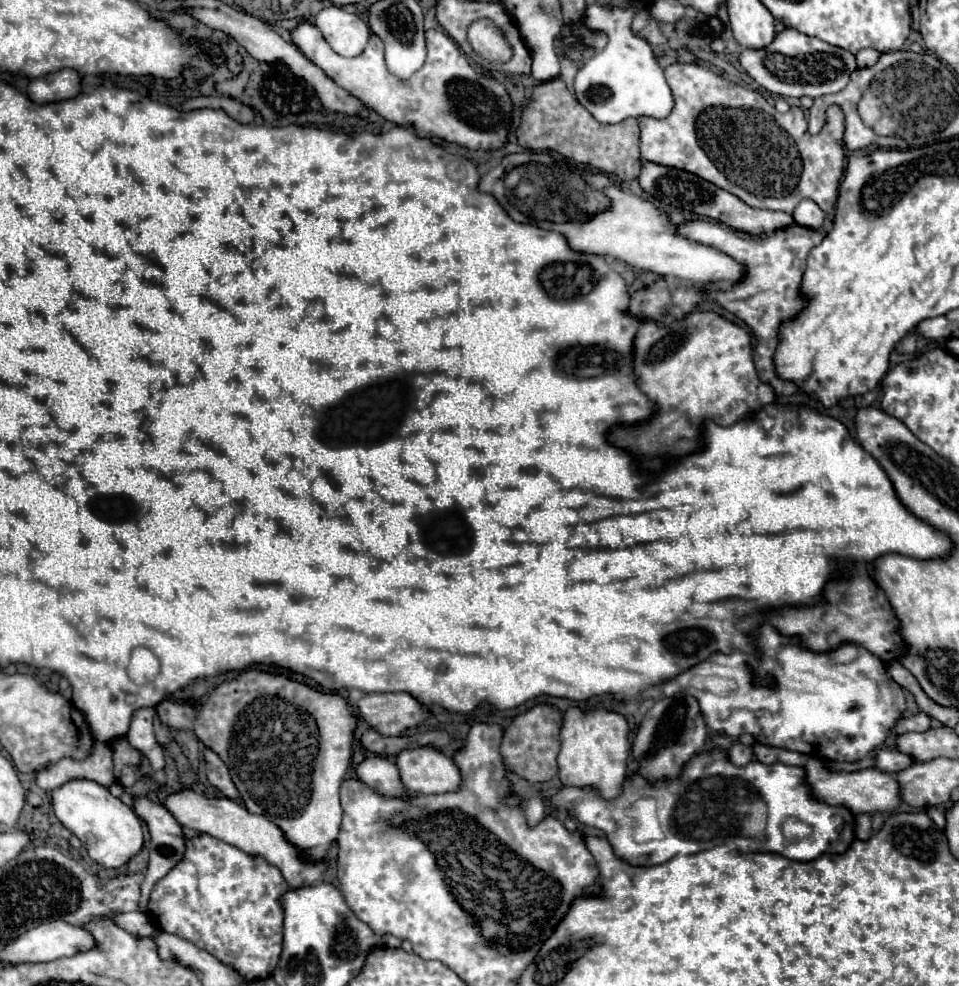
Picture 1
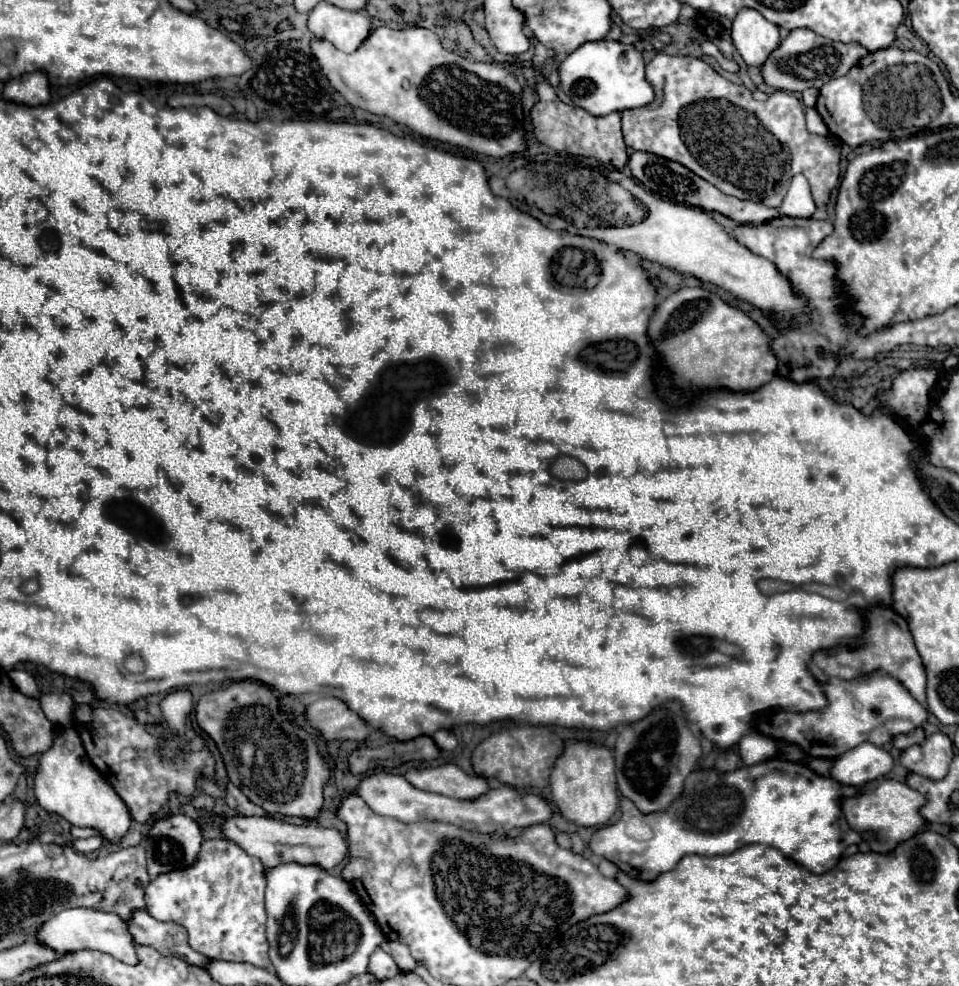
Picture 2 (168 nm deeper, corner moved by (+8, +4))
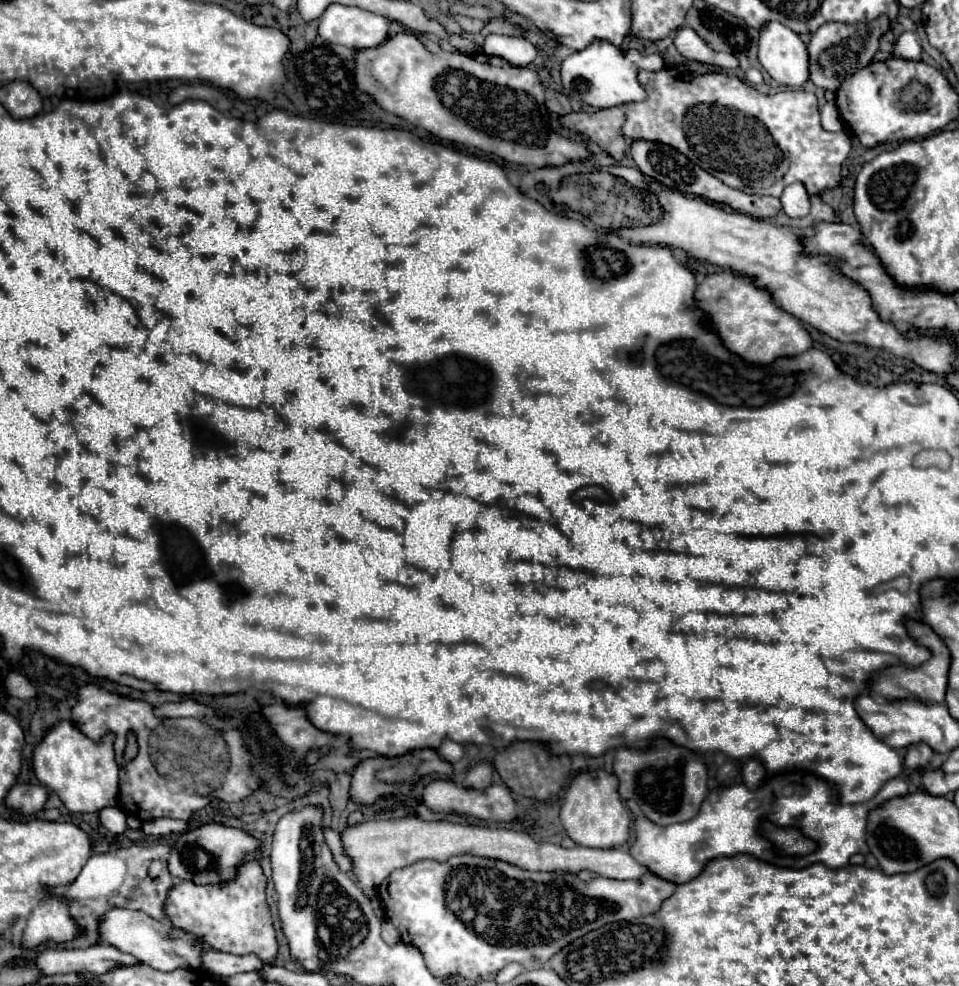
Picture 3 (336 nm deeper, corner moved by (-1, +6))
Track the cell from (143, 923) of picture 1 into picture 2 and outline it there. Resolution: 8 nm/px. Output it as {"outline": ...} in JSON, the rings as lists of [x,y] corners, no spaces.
{"outline":[[[134,911],[128,923],[130,923],[130,933],[134,935],[134,941],[138,945],[154,947],[158,953],[166,957],[178,957],[196,967],[206,967],[210,961],[206,955],[194,951],[188,945],[186,929],[178,923],[156,921],[146,911]]]}

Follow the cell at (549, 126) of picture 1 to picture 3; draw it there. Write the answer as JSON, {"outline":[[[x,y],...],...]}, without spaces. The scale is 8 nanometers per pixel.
{"outline":[[[623,107],[601,109],[595,113],[585,113],[585,111],[575,113],[573,111],[573,113],[559,117],[561,127],[585,139],[591,139],[615,161],[621,161],[627,153],[627,143],[623,137],[623,123],[625,123]]]}

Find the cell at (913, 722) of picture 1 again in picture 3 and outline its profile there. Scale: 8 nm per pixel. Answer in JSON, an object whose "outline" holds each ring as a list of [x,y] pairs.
{"outline":[[[913,743],[907,747],[905,765],[907,765],[907,769],[925,767],[931,761],[931,755],[933,755],[933,749],[927,743]]]}

